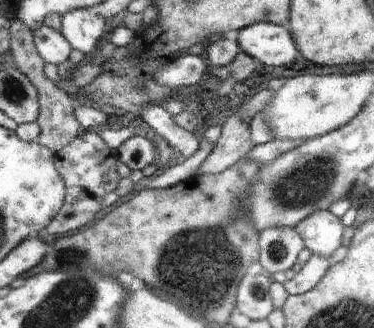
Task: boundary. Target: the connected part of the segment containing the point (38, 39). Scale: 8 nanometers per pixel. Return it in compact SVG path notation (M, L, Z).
M43 23L32 34L34 35L35 49L46 63L58 66L68 59L72 45L69 45L60 31Z

